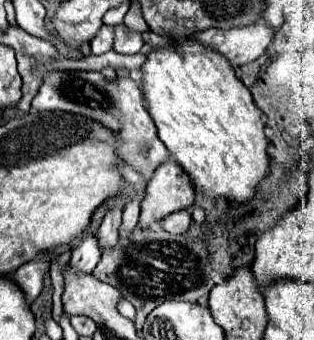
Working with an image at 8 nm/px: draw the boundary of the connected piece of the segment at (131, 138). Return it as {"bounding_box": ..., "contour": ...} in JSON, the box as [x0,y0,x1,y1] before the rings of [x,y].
{"bounding_box":[31,71,169,179],"contour":[[[53,71],[43,77],[37,97],[33,97],[31,101],[31,107],[35,107],[37,111],[59,109],[69,113],[81,113],[111,127],[121,139],[121,157],[145,179],[149,179],[153,171],[165,161],[165,157],[169,157],[169,151],[157,137],[157,127],[143,105],[143,95],[129,77],[109,81],[101,73],[93,75],[93,71]]]}

